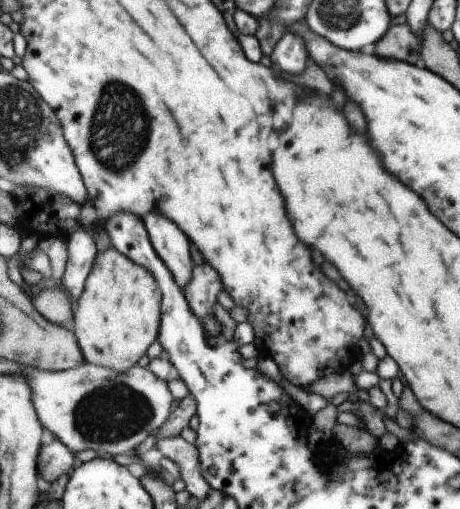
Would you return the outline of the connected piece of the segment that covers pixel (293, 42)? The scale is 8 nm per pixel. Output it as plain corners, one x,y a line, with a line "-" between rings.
287,32
276,42
269,60
271,64
279,66
279,70
288,74
301,74
303,68
309,63
303,42
293,33

